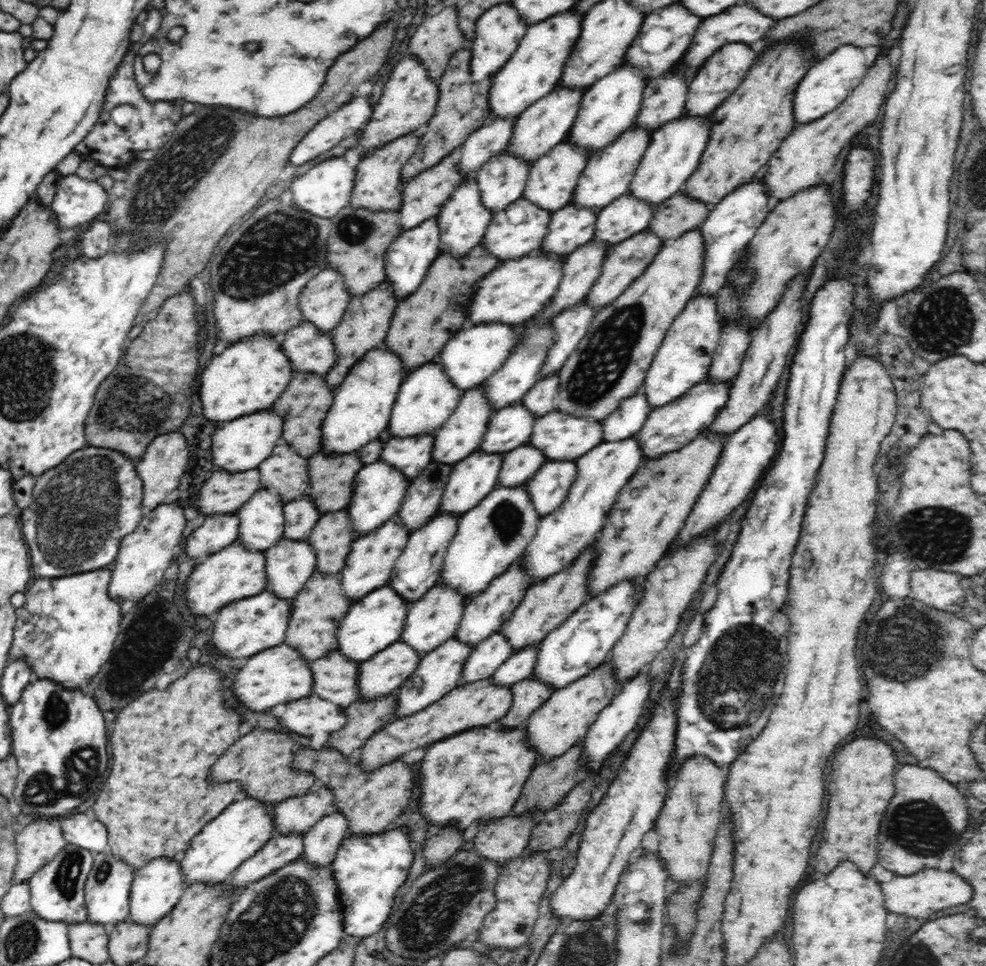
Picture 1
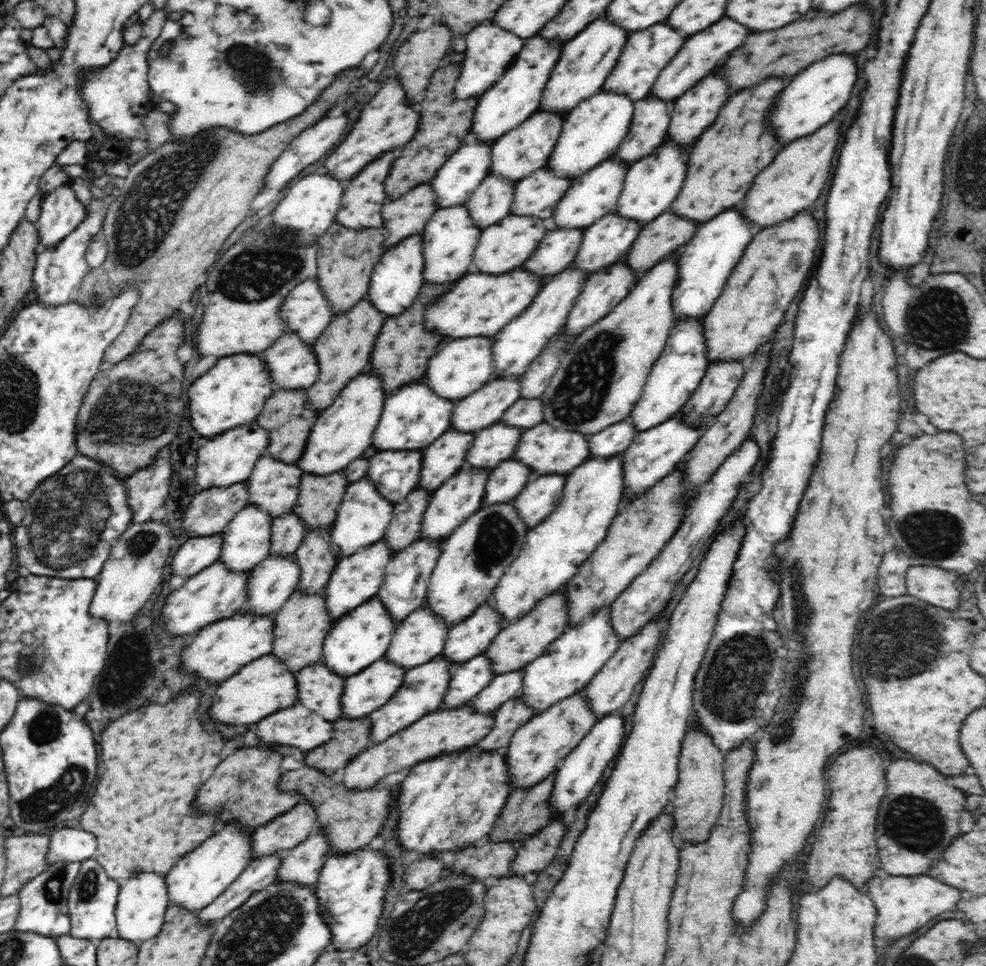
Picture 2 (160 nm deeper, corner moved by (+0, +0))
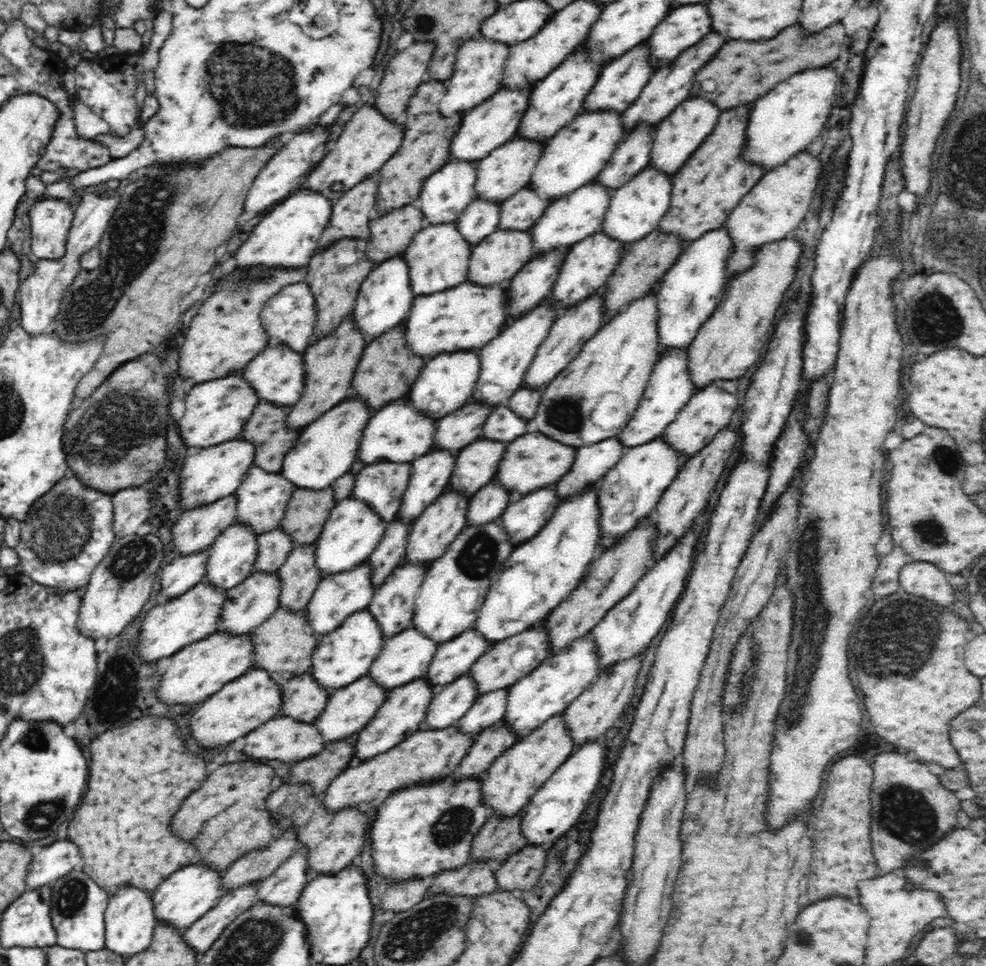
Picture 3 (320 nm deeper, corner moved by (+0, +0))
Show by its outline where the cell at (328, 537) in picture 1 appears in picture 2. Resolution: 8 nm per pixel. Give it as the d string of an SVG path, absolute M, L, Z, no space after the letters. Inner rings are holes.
M329 528L308 530L293 554L300 567L298 590L306 594L322 592L330 581L335 564L339 561L330 550Z

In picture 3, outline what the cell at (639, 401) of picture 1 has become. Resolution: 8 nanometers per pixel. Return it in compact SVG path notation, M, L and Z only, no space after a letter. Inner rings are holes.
M606 438L590 446L578 447L570 470L554 484L561 500L586 490L590 484L601 478L620 460L625 446L617 439Z

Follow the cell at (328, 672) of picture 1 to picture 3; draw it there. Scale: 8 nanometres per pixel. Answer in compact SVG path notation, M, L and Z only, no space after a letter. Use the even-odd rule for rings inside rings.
M310 671L282 682L281 688L281 715L310 723L324 712L331 692L330 688L324 688L317 683Z

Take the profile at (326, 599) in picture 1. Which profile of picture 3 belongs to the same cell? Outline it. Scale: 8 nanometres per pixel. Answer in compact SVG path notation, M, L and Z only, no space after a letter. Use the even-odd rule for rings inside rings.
M280 607L252 632L253 668L265 670L272 680L280 683L310 671L311 658L320 636L316 636L316 633L309 628L305 610L294 613Z

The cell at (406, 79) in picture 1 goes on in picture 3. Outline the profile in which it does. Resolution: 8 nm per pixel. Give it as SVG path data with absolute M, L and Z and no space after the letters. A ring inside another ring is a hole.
M376 102L370 106L361 107L346 123L344 132L338 136L336 146L330 150L322 161L308 176L307 190L319 192L324 198L336 201L339 194L354 188L358 182L366 180L376 174L385 166L385 163L394 155L404 141L404 126L388 121L376 109Z

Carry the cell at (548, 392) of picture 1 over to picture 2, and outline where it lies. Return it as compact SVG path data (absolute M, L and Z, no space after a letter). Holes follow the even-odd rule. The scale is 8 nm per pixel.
M541 398L518 399L508 410L502 413L500 420L506 426L515 426L523 430L532 428L543 422Z

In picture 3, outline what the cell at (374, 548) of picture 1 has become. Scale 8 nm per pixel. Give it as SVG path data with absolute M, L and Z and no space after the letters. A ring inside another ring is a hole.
M368 561L354 566L353 570L339 574L324 575L323 580L318 584L310 602L305 607L306 620L309 628L322 636L336 630L346 617L350 617L359 611L364 611L370 605L374 597L375 588L372 585L372 568Z

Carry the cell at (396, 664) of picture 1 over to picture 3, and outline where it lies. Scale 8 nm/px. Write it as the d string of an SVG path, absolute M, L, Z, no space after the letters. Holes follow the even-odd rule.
M369 675L358 678L358 680L344 686L344 688L331 690L324 712L313 722L318 734L323 738L323 742L328 745L330 742L344 740L352 734L359 733L374 718L380 706L384 704L388 692L390 690L376 684Z

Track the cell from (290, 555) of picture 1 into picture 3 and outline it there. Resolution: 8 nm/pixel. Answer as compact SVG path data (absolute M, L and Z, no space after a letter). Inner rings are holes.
M253 573L235 588L226 591L226 604L219 615L217 630L228 635L248 635L280 608L282 585L277 573Z

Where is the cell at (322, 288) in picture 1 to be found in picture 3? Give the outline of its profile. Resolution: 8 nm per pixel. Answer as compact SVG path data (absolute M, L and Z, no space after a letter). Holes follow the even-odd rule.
M302 281L285 286L270 298L261 310L262 326L267 330L269 344L287 344L296 352L304 352L311 344L316 313L315 298L306 282Z

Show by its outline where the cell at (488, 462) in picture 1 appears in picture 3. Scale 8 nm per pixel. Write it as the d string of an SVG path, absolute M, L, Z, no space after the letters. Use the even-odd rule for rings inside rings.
M447 490L441 496L438 496L410 526L403 562L421 564L421 566L429 568L436 558L440 558L448 550L450 543L468 525L467 510L469 502L470 497L454 490Z

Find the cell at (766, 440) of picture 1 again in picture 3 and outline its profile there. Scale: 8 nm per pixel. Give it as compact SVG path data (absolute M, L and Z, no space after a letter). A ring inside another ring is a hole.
M692 522L690 530L678 540L678 544L662 556L654 566L649 567L646 575L637 583L630 594L618 602L606 617L591 630L592 639L598 647L598 658L600 666L606 670L608 666L614 666L622 660L634 658L641 654L651 644L652 639L660 634L666 620L670 618L672 608L677 606L681 593L685 590L687 576L692 570L692 553L696 544L696 532L700 526Z

